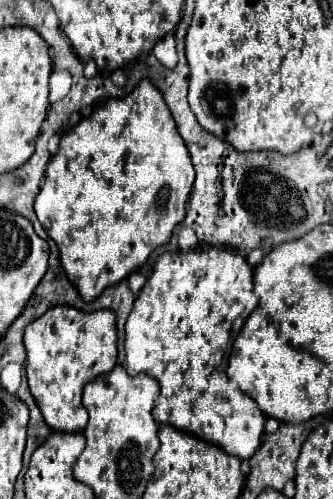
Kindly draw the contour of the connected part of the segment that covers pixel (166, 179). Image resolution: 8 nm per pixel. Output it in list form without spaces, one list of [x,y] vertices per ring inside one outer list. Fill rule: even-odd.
[[[142,79],[134,91],[122,99],[110,99],[106,101],[102,107],[94,109],[92,115],[84,117],[80,123],[76,123],[68,133],[62,135],[60,139],[60,149],[58,153],[50,159],[48,163],[48,169],[46,169],[46,181],[34,201],[34,211],[38,215],[38,221],[42,223],[42,227],[46,229],[46,233],[54,239],[54,243],[58,245],[58,251],[60,251],[60,263],[68,275],[68,279],[72,281],[72,285],[78,289],[78,293],[82,295],[82,299],[86,303],[94,301],[106,287],[126,279],[134,269],[138,269],[146,259],[148,255],[158,247],[158,245],[164,245],[170,241],[172,237],[172,231],[178,223],[182,223],[184,215],[186,215],[186,201],[190,197],[190,191],[192,191],[192,183],[194,183],[194,167],[192,167],[192,161],[190,161],[190,155],[186,151],[186,145],[184,141],[180,139],[180,133],[176,129],[176,123],[170,115],[170,109],[166,107],[166,101],[162,99],[162,93],[148,81],[148,79]]]

